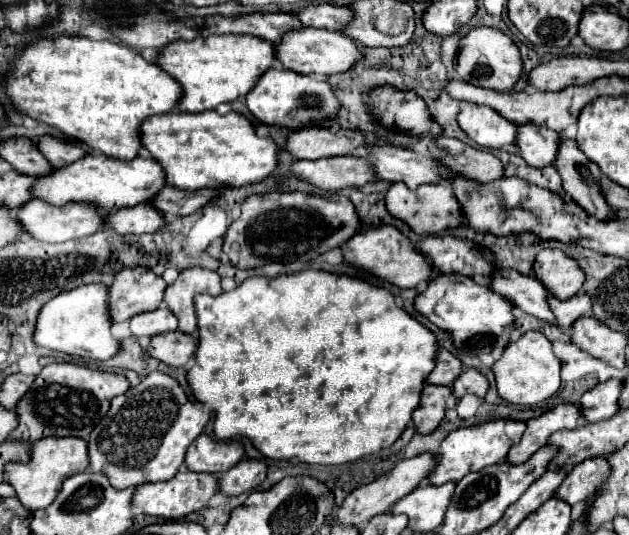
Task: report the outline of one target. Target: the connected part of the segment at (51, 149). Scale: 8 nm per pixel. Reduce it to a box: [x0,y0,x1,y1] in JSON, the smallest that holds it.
[37,137,85,167]

